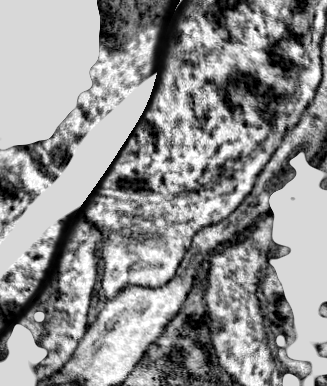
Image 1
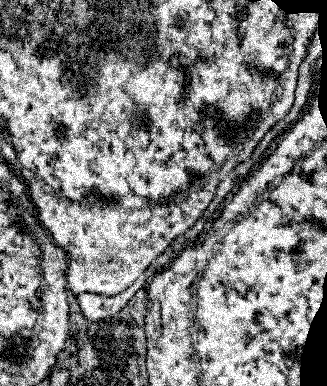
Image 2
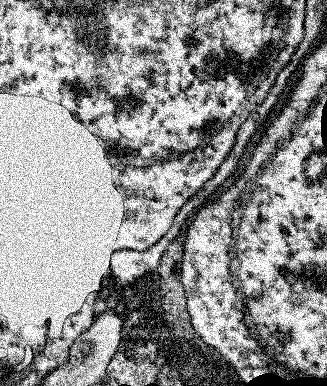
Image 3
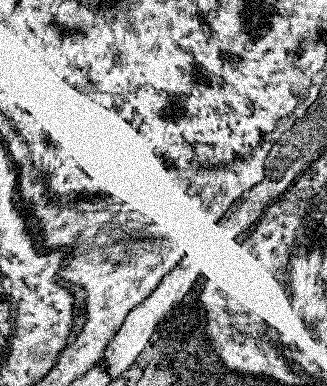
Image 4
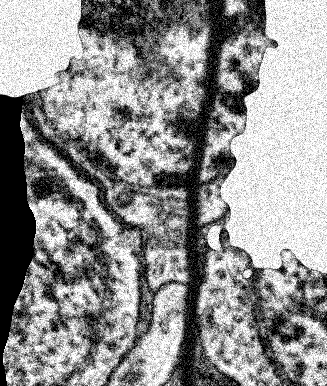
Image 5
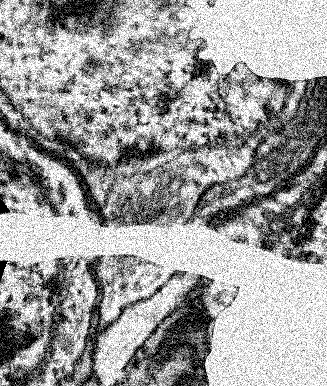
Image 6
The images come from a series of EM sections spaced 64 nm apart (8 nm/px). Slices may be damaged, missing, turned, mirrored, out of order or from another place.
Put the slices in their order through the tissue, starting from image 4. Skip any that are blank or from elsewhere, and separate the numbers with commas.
4, 6, 1, 5, 3, 2

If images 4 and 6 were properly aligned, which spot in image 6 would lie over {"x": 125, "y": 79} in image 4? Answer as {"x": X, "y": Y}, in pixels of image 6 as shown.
{"x": 103, "y": 80}

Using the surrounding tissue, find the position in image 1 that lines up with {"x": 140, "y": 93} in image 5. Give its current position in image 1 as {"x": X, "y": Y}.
{"x": 103, "y": 93}

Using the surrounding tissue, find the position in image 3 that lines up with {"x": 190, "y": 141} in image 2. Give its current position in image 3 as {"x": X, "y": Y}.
{"x": 204, "y": 84}

